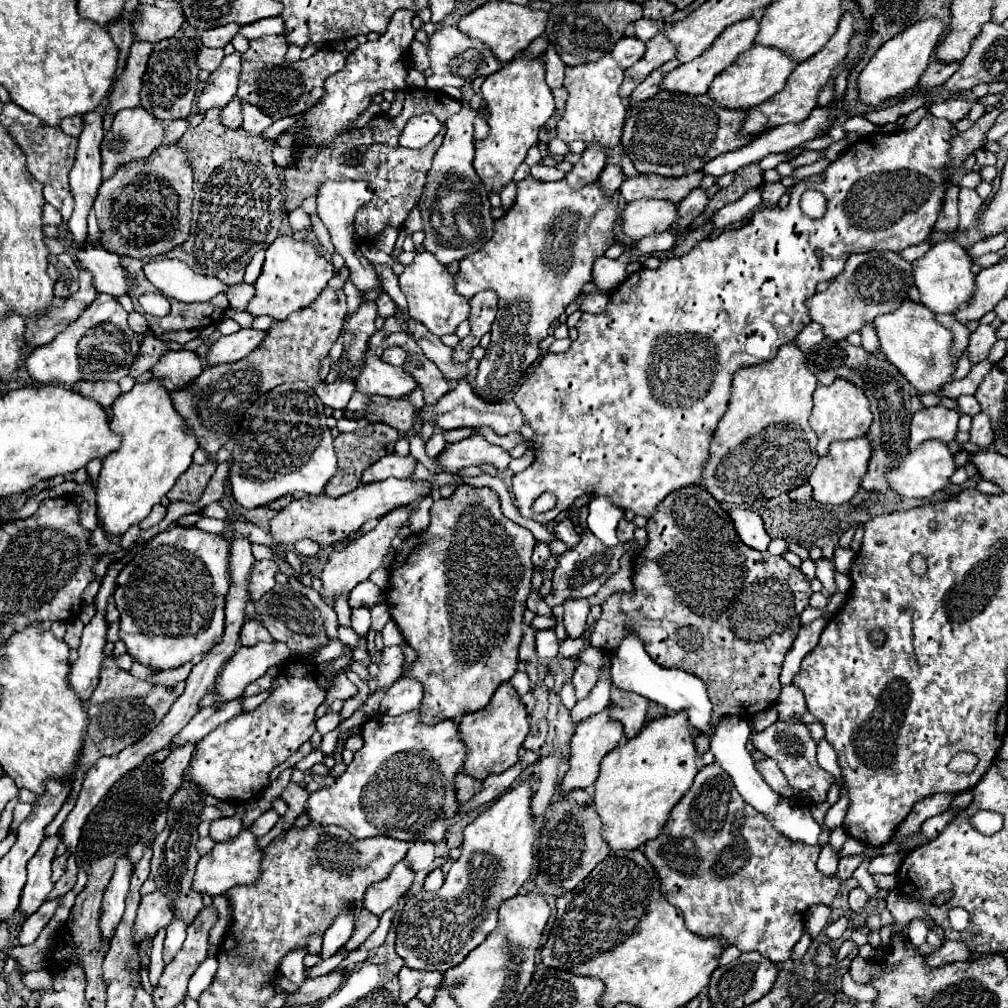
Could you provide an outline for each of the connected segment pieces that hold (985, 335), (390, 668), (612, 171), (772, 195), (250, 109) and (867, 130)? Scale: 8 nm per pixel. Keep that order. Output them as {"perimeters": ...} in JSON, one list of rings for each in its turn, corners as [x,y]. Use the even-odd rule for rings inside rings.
{"perimeters":[[[[979,324],[979,328],[971,334],[971,340],[969,340],[969,346],[967,346],[967,354],[969,354],[971,364],[977,364],[977,362],[985,360],[985,356],[989,354],[989,350],[995,342],[997,342],[995,328]]],[[[389,646],[383,650],[383,662],[379,666],[377,676],[367,678],[369,686],[369,696],[375,694],[377,690],[387,690],[399,676],[403,674],[403,650],[401,646]]],[[[607,164],[599,176],[599,188],[603,190],[603,194],[607,198],[613,198],[613,194],[619,190],[619,186],[623,184],[625,174],[621,170],[621,166],[617,164]]],[[[775,182],[775,184],[763,184],[759,190],[761,190],[763,202],[765,202],[767,206],[777,206],[779,198],[785,194],[787,188],[785,188],[781,182]]],[[[243,102],[243,128],[251,134],[261,134],[267,126],[271,126],[273,120],[263,114],[259,108],[255,108],[253,104]]],[[[854,116],[844,123],[845,131],[856,132],[862,136],[880,131],[880,127],[873,125],[862,116]]]]}

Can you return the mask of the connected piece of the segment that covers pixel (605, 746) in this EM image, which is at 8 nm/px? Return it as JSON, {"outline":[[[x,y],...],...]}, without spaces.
{"outline":[[[605,708],[603,712],[591,716],[589,720],[577,724],[577,730],[573,734],[573,740],[571,740],[571,756],[569,756],[569,772],[563,776],[563,782],[561,782],[561,794],[567,796],[571,790],[577,790],[577,788],[589,788],[595,780],[597,780],[597,774],[599,774],[599,762],[601,758],[611,752],[623,738],[623,728],[619,722],[613,722],[609,720],[609,708]]]}

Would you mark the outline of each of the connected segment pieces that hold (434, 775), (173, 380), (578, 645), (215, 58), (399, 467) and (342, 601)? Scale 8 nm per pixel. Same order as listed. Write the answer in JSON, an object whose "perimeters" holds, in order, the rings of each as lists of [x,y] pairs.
{"perimeters":[[[[419,710],[407,712],[397,718],[387,718],[387,714],[371,716],[361,730],[365,746],[355,752],[353,762],[335,780],[333,786],[313,792],[307,800],[307,816],[315,824],[335,824],[349,830],[357,840],[371,836],[389,836],[395,840],[429,840],[441,842],[445,836],[445,820],[457,814],[457,798],[453,780],[463,766],[467,748],[459,738],[459,728],[453,720],[437,722],[435,726],[425,726],[419,722]]],[[[179,350],[179,352],[167,352],[155,368],[151,368],[153,378],[157,378],[167,390],[183,388],[187,382],[197,378],[203,372],[203,362],[197,358],[195,352]]],[[[583,637],[574,640],[567,638],[560,643],[558,657],[577,658],[587,646],[589,646],[589,643]]],[[[201,46],[199,52],[197,52],[197,62],[201,64],[201,70],[207,70],[207,72],[213,72],[221,60],[223,60],[223,48],[207,48],[207,46]]],[[[387,454],[379,458],[375,464],[371,464],[371,468],[363,470],[361,482],[367,484],[367,482],[381,482],[387,478],[409,478],[415,466],[417,466],[417,460],[413,456],[401,458],[399,454]]],[[[341,595],[335,602],[335,612],[337,612],[339,624],[350,627],[351,625],[351,608],[348,604],[348,595]]]]}

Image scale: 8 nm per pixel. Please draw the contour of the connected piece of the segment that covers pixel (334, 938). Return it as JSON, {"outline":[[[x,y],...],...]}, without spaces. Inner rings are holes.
{"outline":[[[347,908],[347,912],[341,912],[341,914],[331,922],[331,928],[327,928],[327,932],[323,934],[321,960],[333,956],[341,946],[345,946],[345,942],[349,940],[351,932],[353,932],[355,914],[357,914],[355,908]]]}

